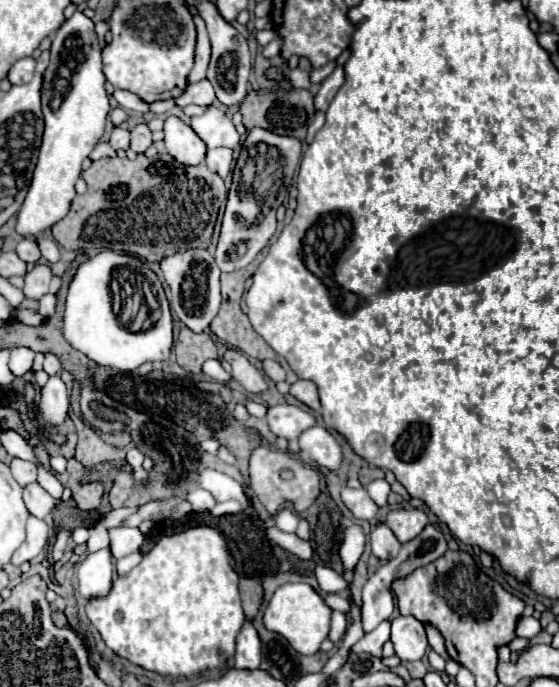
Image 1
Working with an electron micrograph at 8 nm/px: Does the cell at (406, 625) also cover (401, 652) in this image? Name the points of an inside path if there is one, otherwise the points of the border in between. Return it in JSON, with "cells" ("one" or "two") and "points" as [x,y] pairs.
{"cells":"one","points":[[402,639]]}

